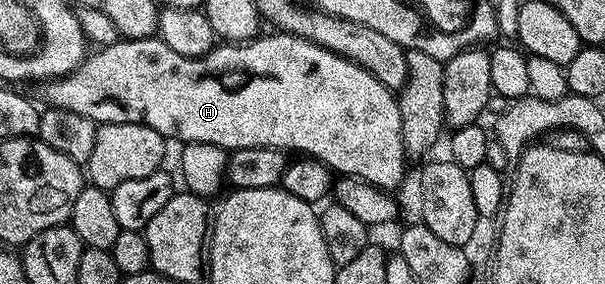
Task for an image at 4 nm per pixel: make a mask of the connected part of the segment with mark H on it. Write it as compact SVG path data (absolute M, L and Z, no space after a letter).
M274 31L273 36L258 35L252 40L244 42L221 42L218 43L205 56L184 56L171 46L167 46L159 38L147 40L127 40L119 38L111 46L97 48L88 55L84 64L78 66L74 72L55 80L50 80L44 85L45 104L59 110L71 110L74 114L83 114L83 118L91 118L94 124L114 124L115 122L131 122L132 124L146 124L151 130L158 132L160 136L170 141L181 140L185 144L214 144L226 150L235 148L274 148L286 154L300 154L310 160L318 160L329 167L329 171L341 176L355 176L363 182L369 182L373 188L393 190L401 184L405 176L405 160L407 153L403 142L403 130L401 129L401 111L397 105L398 97L394 89L383 86L375 74L363 70L355 62L347 57L335 54L323 46L319 46L314 40L304 40L293 36L290 32Z

